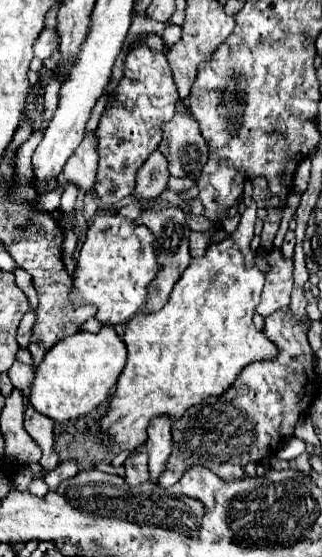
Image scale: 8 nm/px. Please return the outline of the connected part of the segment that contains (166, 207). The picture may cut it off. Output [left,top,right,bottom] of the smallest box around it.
[141,199,191,313]

